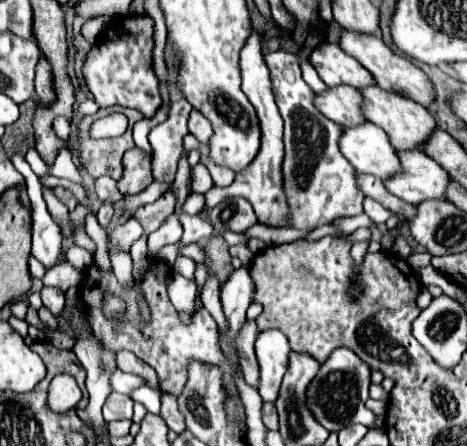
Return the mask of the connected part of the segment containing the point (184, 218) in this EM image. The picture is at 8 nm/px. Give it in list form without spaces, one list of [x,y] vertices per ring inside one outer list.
[[[176,207],[176,213],[178,213],[180,223],[184,227],[184,235],[180,239],[180,247],[184,247],[188,243],[198,243],[200,239],[208,239],[214,233],[212,225],[208,225],[206,221],[202,221],[198,215],[192,215],[190,217],[190,215],[182,213],[178,207]]]

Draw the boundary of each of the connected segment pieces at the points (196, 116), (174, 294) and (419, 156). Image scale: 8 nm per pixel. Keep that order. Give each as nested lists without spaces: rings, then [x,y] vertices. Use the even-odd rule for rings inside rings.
[[[192,109],[190,119],[188,119],[188,129],[202,143],[208,143],[208,139],[212,137],[212,125],[198,109]]]
[[[172,271],[172,277],[168,277],[168,295],[172,305],[178,311],[192,313],[194,299],[196,299],[196,283],[184,279],[180,273]]]
[[[400,151],[398,157],[404,173],[384,181],[390,193],[412,205],[428,199],[446,199],[450,175],[432,157],[424,151]]]

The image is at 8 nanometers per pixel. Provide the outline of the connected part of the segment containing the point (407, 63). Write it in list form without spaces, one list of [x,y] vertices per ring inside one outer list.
[[[344,31],[342,37],[340,37],[340,47],[348,55],[352,55],[360,65],[364,65],[374,75],[374,79],[378,81],[378,85],[382,89],[400,93],[400,95],[404,95],[412,101],[418,101],[424,107],[430,107],[434,103],[436,89],[434,89],[432,81],[428,79],[428,75],[420,67],[416,67],[410,59],[392,53],[392,49],[380,37],[370,37],[370,35],[358,35],[358,33],[352,33],[352,31]]]

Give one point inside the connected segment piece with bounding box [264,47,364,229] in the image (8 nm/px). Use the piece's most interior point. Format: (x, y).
(320, 184)

